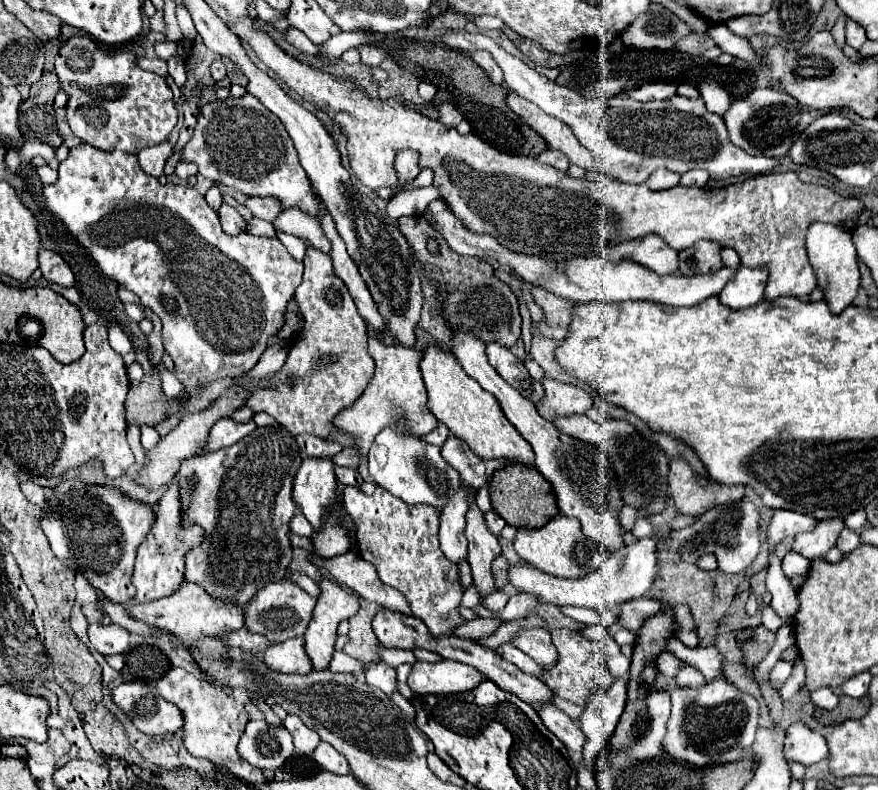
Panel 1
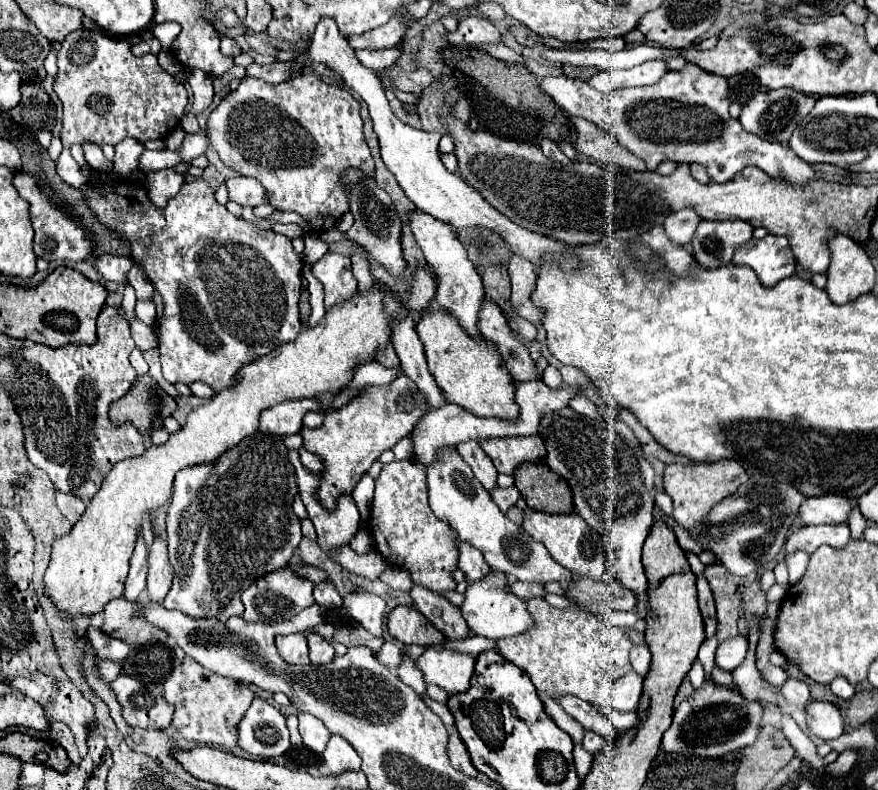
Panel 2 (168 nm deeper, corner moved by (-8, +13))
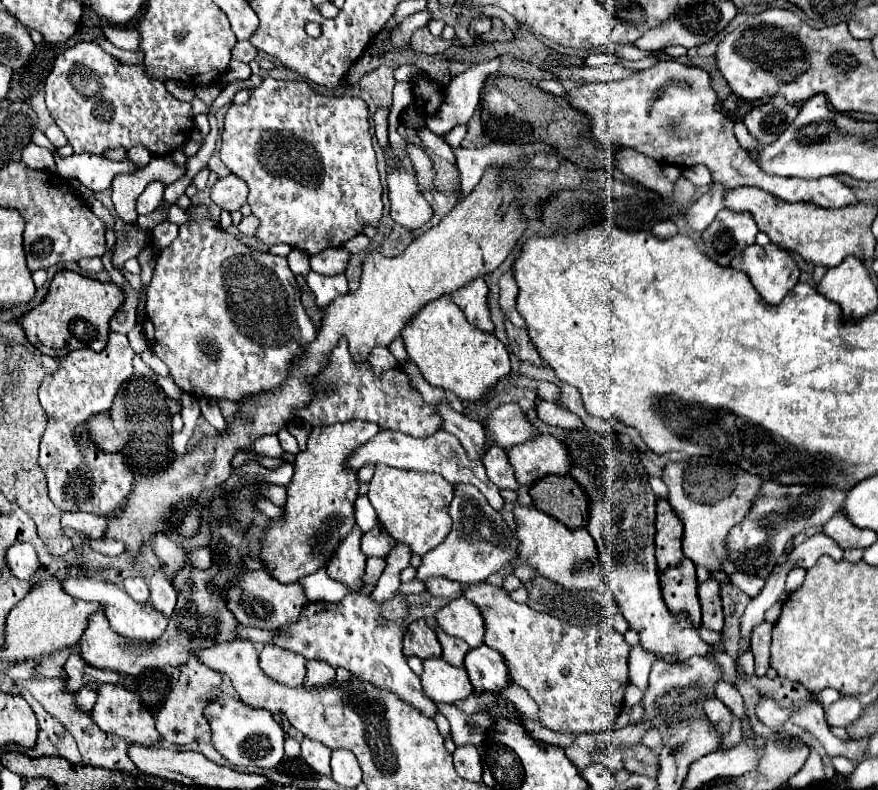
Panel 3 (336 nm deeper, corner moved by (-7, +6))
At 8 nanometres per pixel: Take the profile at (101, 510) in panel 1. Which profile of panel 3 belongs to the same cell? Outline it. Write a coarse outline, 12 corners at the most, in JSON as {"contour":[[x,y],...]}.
{"contour":[[131,576],[123,582],[125,592],[135,602],[149,600],[145,578]]}

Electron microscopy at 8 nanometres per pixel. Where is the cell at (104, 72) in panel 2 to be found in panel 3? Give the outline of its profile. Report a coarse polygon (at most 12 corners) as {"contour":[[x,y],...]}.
{"contour":[[95,42],[55,58],[45,100],[75,154],[165,156],[191,104]]}

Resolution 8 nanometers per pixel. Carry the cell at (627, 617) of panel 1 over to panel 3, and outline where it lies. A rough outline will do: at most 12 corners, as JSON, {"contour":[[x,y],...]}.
{"contour":[[545,576],[529,590],[529,606],[575,626],[619,612],[599,590],[565,590]]}

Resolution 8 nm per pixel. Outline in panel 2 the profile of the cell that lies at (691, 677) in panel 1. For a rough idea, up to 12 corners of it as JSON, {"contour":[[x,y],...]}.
{"contour":[[713,668],[712,678],[717,684],[727,686],[741,694],[731,672]]}

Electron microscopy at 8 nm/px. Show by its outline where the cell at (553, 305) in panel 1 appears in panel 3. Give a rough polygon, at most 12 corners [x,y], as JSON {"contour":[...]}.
{"contour":[[515,272],[501,276],[501,310],[517,326],[525,328],[525,320],[517,312]]}

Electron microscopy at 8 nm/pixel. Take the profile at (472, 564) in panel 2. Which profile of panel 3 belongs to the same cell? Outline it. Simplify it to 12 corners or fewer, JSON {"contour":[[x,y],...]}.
{"contour":[[465,586],[485,644],[543,726],[601,732],[623,710],[631,646],[501,586]]}

